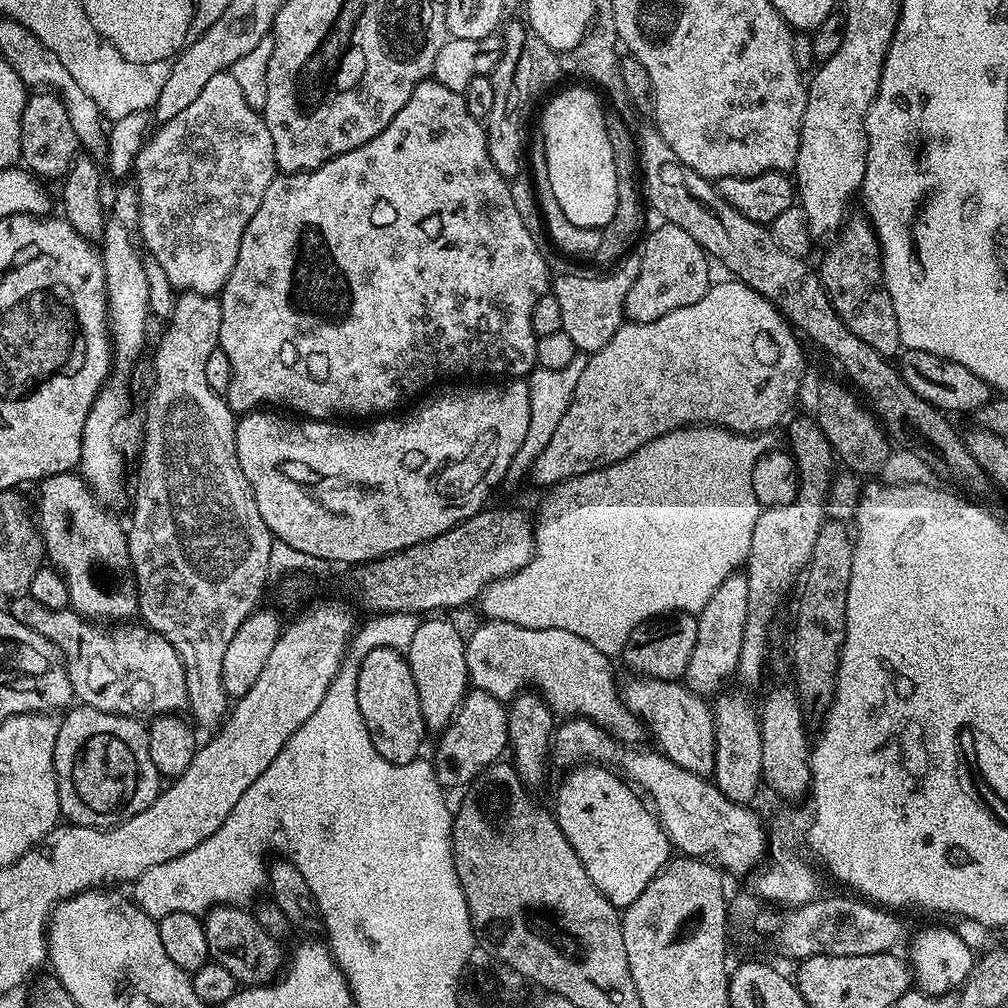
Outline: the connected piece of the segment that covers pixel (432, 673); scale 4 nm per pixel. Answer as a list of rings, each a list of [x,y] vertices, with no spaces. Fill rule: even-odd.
[[[436,614],[421,619],[414,630],[414,638],[410,638],[410,646],[406,649],[406,659],[418,686],[418,702],[422,706],[424,726],[433,734],[439,734],[448,727],[452,716],[464,701],[465,692],[470,688],[464,649],[465,633],[460,633],[450,621],[443,620],[440,616],[443,615]]]

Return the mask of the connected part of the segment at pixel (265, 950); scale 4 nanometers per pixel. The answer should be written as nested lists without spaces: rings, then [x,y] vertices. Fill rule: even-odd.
[[[218,904],[215,908],[208,909],[203,921],[209,957],[215,963],[226,966],[226,970],[234,974],[237,985],[255,986],[277,979],[282,968],[281,945],[274,938],[270,938],[270,934],[266,934],[262,926],[258,926],[255,915],[247,907]]]

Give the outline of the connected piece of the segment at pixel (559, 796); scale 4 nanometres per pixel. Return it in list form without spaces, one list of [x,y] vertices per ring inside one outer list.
[[[599,762],[573,767],[556,792],[554,815],[586,874],[590,874],[590,882],[602,890],[610,903],[623,910],[663,871],[670,860],[670,845],[645,797],[623,775],[612,770]]]

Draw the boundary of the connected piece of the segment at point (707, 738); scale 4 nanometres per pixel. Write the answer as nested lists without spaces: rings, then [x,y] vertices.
[[[629,675],[628,681],[620,684],[620,696],[624,705],[628,707],[635,716],[639,716],[645,729],[657,740],[659,751],[663,752],[670,762],[682,766],[682,770],[690,770],[694,774],[708,778],[715,770],[715,722],[713,720],[713,709],[709,701],[701,696],[699,692],[692,691],[687,683],[674,680],[649,680],[646,676]]]

